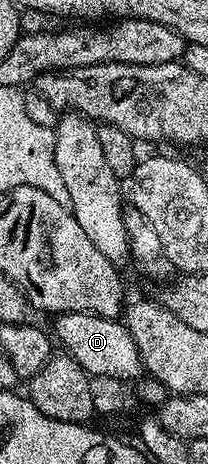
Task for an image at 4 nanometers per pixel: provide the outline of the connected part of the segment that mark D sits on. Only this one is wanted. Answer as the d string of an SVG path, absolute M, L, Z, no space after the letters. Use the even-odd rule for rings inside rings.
M61 314L55 319L54 338L89 376L114 376L132 380L141 373L140 353L123 321L99 318L97 314Z

